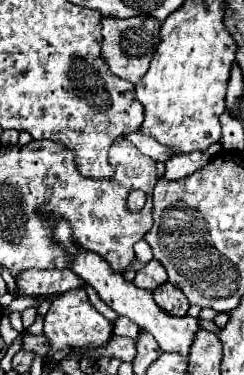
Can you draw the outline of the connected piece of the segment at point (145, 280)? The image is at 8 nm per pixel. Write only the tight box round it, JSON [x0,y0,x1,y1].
[133,260,167,290]

